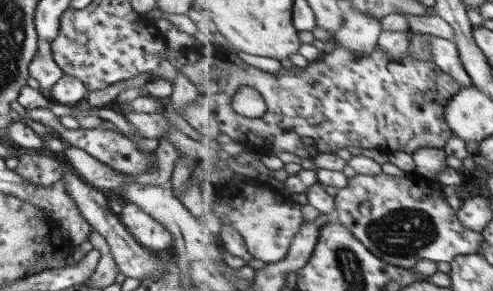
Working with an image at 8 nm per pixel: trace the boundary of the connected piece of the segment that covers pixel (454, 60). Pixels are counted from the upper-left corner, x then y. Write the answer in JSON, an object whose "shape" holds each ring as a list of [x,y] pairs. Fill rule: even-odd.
{"shape":[[[431,34],[428,36],[432,38],[432,52],[436,64],[448,74],[454,75],[462,84],[462,88],[474,86],[475,82],[462,60],[458,43]]]}

